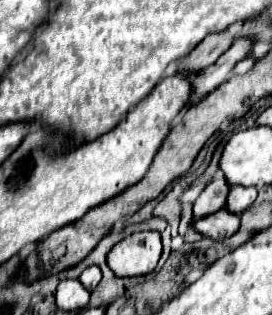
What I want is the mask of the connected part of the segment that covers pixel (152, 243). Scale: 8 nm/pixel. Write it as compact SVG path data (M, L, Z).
M136 232L118 242L110 256L108 266L120 278L150 274L162 254L162 240L158 232Z

